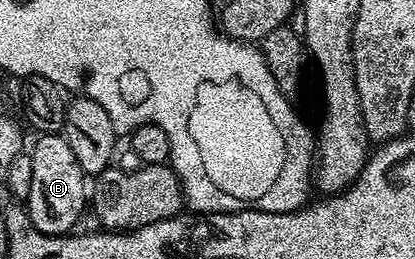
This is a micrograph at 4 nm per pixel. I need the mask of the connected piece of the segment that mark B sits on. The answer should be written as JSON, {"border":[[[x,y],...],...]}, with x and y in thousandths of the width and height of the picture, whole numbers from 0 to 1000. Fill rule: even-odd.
{"border":[[[149,514],[94,517],[84,568],[70,579],[80,633],[80,710],[70,726],[70,757],[60,772],[65,842],[89,880],[94,903],[166,903],[183,884],[190,838],[214,795],[214,703],[205,683],[195,633],[186,633],[186,602],[176,602],[176,571],[166,571]]]}

